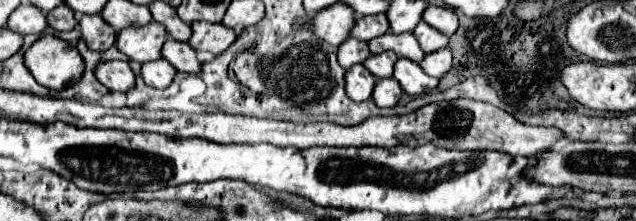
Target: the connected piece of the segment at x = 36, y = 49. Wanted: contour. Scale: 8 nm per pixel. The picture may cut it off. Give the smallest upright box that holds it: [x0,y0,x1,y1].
[24,36,84,92]

